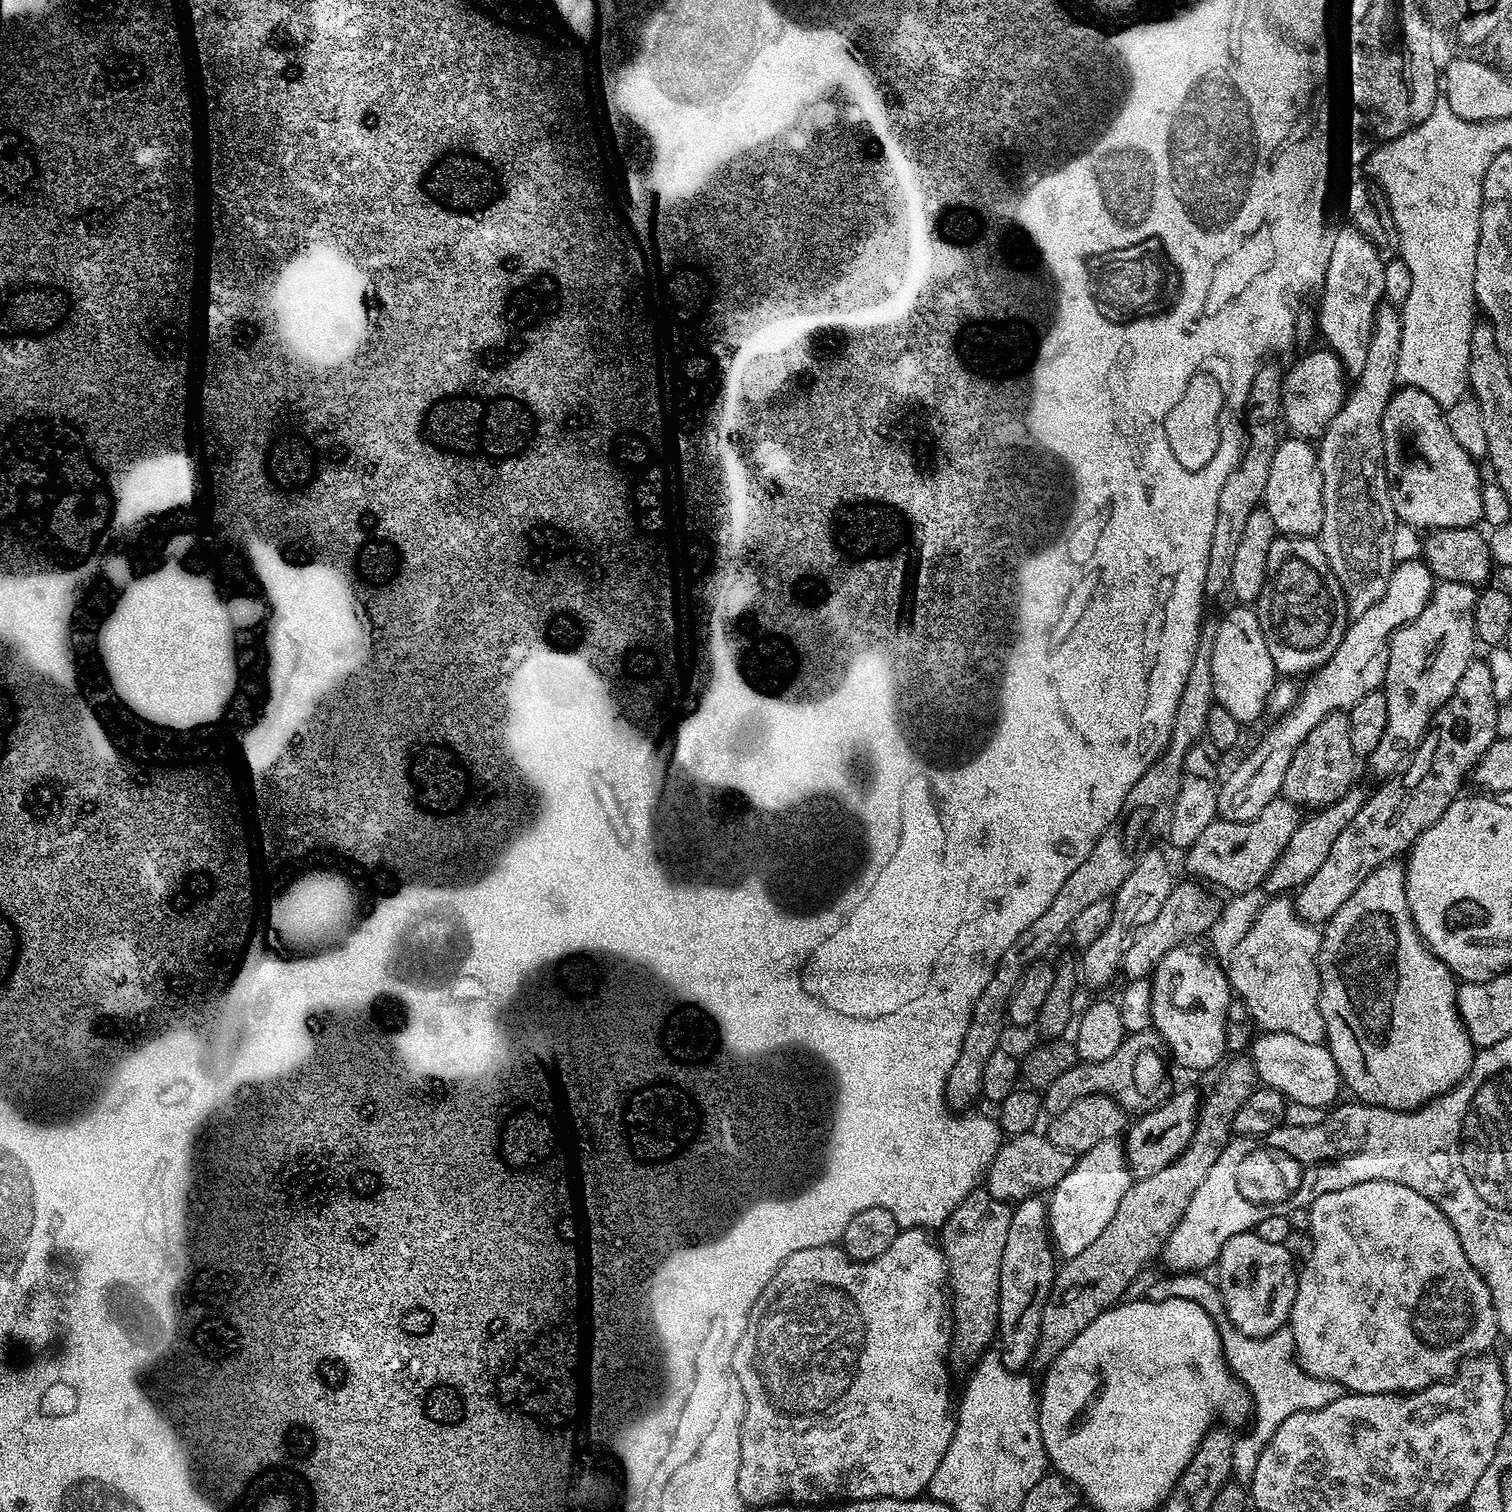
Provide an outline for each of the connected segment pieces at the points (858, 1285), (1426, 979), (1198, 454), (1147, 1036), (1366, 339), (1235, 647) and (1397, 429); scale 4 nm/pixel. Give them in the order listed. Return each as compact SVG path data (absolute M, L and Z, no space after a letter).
M905 1228L897 1231L890 1250L873 1260L857 1262L840 1246L814 1246L810 1250L798 1250L780 1263L780 1268L764 1284L756 1304L748 1312L748 1325L734 1346L734 1374L742 1382L744 1395L744 1421L740 1427L740 1465L738 1466L738 1494L745 1505L765 1504L824 1504L827 1500L851 1502L894 1498L911 1500L919 1497L934 1478L946 1446L956 1429L954 1396L948 1385L946 1353L950 1348L950 1328L944 1325L950 1316L950 1304L946 1299L946 1261L944 1253L922 1228Z
M1399 859L1388 860L1382 866L1378 866L1378 870L1371 872L1366 878L1366 882L1362 882L1362 886L1358 886L1358 890L1354 890L1354 894L1350 894L1350 898L1346 898L1346 902L1342 902L1339 910L1328 919L1327 924L1323 925L1318 963L1320 965L1320 1009L1324 1023L1324 1040L1338 1066L1341 1081L1346 1085L1347 1091L1349 1088L1356 1095L1353 1097L1357 1101L1376 1104L1379 1108L1392 1108L1395 1112L1411 1112L1423 1108L1429 1100L1435 1100L1443 1092L1451 1092L1464 1079L1464 1075L1470 1070L1474 1059L1474 1045L1460 1020L1460 1011L1456 1008L1458 984L1452 971L1433 954L1416 928L1406 894L1406 868Z
M1199 372L1192 376L1182 398L1172 404L1166 416L1164 429L1170 450L1184 469L1196 471L1206 467L1213 460L1221 441L1220 431L1226 408L1224 392L1213 373Z
M1133 1032L1125 1035L1123 1042L1110 1058L1102 1062L1077 1062L1066 1074L1054 1078L1042 1092L1042 1108L1049 1117L1062 1114L1066 1106L1083 1096L1111 1096L1121 1108L1132 1114L1143 1114L1165 1099L1166 1091L1160 1083L1164 1080L1164 1056L1159 1032Z
M1351 227L1342 229L1333 238L1332 249L1326 252L1328 269L1324 272L1324 293L1320 296L1318 332L1324 335L1323 343L1340 359L1343 371L1355 378L1362 374L1362 366L1366 366L1366 350L1370 346L1376 309L1385 299L1385 261L1380 260L1372 240L1359 227Z
M1235 606L1222 616L1218 626L1218 634L1214 642L1212 655L1212 673L1214 674L1215 703L1221 704L1242 726L1252 724L1260 715L1265 715L1268 707L1268 695L1272 692L1278 679L1274 662L1270 658L1270 650L1266 650L1266 638L1260 629L1260 623L1255 611L1248 606Z
M1407 386L1397 387L1393 392L1382 418L1380 435L1384 437L1384 473L1388 476L1388 493L1392 499L1392 508L1397 521L1413 524L1416 530L1435 530L1437 528L1470 528L1479 525L1482 520L1482 479L1477 461L1450 434L1446 426L1444 412L1430 394Z

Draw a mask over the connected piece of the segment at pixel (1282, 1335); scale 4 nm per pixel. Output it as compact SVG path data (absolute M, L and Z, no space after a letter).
M1199 1271L1180 1272L1172 1276L1174 1277L1154 1281L1146 1292L1147 1299L1182 1298L1186 1302L1202 1306L1202 1310L1206 1310L1209 1316L1215 1318L1216 1329L1220 1332L1220 1341L1224 1347L1224 1361L1228 1364L1232 1375L1240 1381L1243 1391L1247 1395L1248 1392L1252 1395L1252 1416L1256 1419L1252 1424L1252 1432L1246 1433L1245 1436L1237 1435L1232 1445L1234 1450L1232 1474L1235 1483L1240 1486L1251 1485L1254 1466L1258 1466L1258 1458L1266 1442L1270 1442L1274 1430L1278 1430L1278 1426L1286 1422L1290 1414L1330 1406L1330 1402L1345 1396L1346 1390L1338 1382L1330 1382L1326 1378L1314 1378L1300 1369L1291 1327L1280 1328L1269 1336L1242 1334L1228 1321L1224 1311L1224 1299L1220 1296L1219 1287L1211 1279L1208 1281L1200 1278Z

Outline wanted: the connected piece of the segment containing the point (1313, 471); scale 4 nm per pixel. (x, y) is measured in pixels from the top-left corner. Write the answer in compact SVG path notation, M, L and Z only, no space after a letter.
M1281 439L1270 465L1262 508L1269 512L1277 533L1312 538L1322 526L1322 470L1317 449L1307 439Z

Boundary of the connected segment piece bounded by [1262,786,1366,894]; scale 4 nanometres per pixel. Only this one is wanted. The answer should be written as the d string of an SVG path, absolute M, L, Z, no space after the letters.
M1354 786L1338 802L1329 804L1327 808L1313 811L1309 815L1312 816L1309 820L1308 817L1303 819L1297 825L1294 834L1290 834L1290 842L1286 842L1286 850L1282 850L1278 862L1274 862L1270 874L1265 878L1262 885L1263 891L1272 892L1268 894L1292 894L1299 890L1312 877L1314 870L1318 870L1318 866L1326 862L1326 854L1330 854L1334 841L1338 839L1338 834L1342 834L1342 830L1350 826L1354 814L1362 810L1365 799L1366 792L1363 792L1360 786Z

